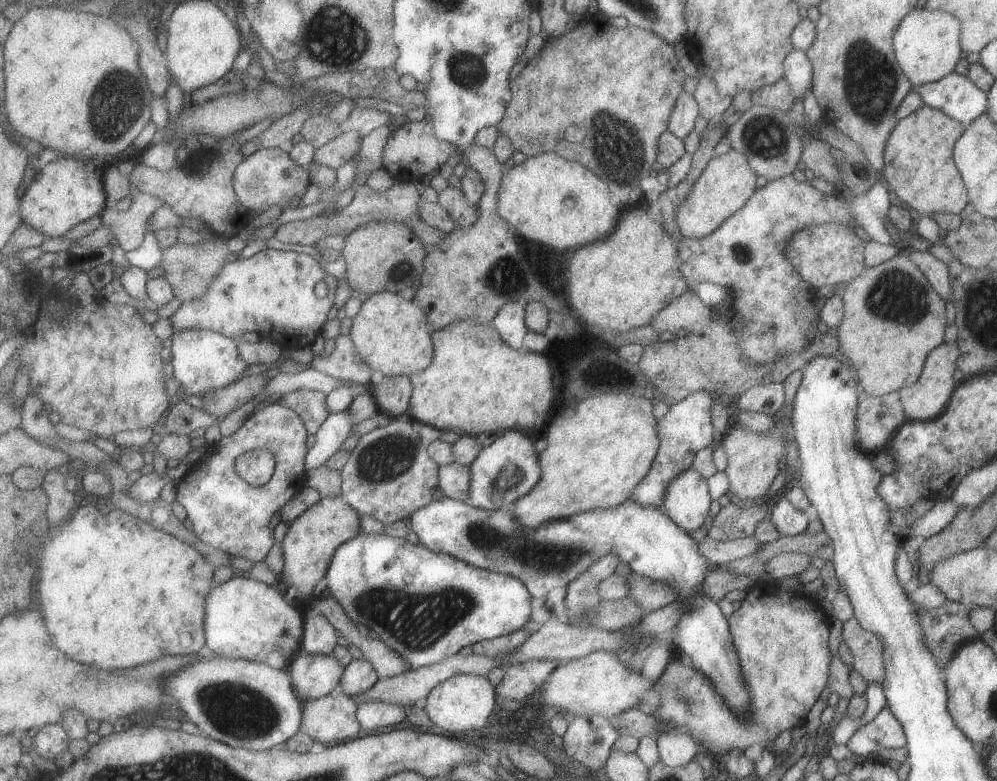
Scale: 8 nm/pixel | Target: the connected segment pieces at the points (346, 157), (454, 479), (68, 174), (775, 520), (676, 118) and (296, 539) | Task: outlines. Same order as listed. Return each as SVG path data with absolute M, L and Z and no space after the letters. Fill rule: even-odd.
M348 129L346 134L336 138L334 142L317 150L313 164L330 167L336 171L350 163L361 153L362 134Z
M458 462L442 466L440 470L440 486L444 494L451 498L470 502L472 497L473 468Z
M64 156L39 171L23 196L23 216L27 225L34 226L49 239L66 237L76 226L101 216L111 204L104 180L90 172L87 160Z
M783 495L778 497L771 508L770 519L781 536L797 536L803 534L809 526L809 512L796 510Z
M683 91L676 100L672 116L668 122L668 131L683 140L695 130L698 116L700 116L700 110L694 96Z
M342 497L321 498L306 514L302 514L282 542L285 568L282 572L283 581L296 586L299 591L299 602L321 593L328 577L328 572L335 562L336 552L350 540L363 533L363 518L354 506Z

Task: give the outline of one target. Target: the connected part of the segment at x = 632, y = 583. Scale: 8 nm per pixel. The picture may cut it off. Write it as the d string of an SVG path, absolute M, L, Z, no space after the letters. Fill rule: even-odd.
M633 573L628 577L628 586L630 586L630 592L627 596L634 602L638 602L645 613L660 610L677 601L676 590L672 590L664 582L656 582L646 576Z

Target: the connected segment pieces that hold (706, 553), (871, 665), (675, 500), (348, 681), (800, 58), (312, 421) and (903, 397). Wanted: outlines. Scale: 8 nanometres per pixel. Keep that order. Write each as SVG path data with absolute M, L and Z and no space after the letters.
M754 536L726 540L726 542L707 538L698 543L700 554L709 561L711 567L727 566L737 559L754 556L760 548L762 548L762 543L758 542Z
M850 618L843 623L843 642L848 645L854 656L854 669L866 680L867 684L878 683L883 686L886 678L884 662L884 642L878 634L864 630L858 620Z
M690 467L670 482L662 508L686 533L692 533L704 524L712 502L707 479Z
M366 658L355 660L346 668L344 680L339 691L352 696L362 696L364 692L372 690L381 680L378 670Z
M792 50L784 60L784 80L790 86L790 92L795 99L804 102L806 91L814 86L814 70L808 56L802 50Z
M296 390L290 392L280 399L284 406L296 410L304 422L307 423L311 434L318 435L324 422L331 416L328 408L328 394L318 390Z
M943 343L938 348L934 348L928 354L924 369L920 378L912 386L902 388L899 391L900 401L902 402L904 412L906 412L907 421L930 421L939 418L948 406L950 398L958 384L954 380L954 373L957 369L959 350L956 343Z

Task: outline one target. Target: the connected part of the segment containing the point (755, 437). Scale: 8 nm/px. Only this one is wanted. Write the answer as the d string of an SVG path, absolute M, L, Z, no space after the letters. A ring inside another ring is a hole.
M776 426L768 434L756 434L746 428L732 428L719 439L719 445L728 456L725 473L730 481L730 487L727 492L741 500L765 498L774 478L779 474L778 464L787 450L782 430Z

